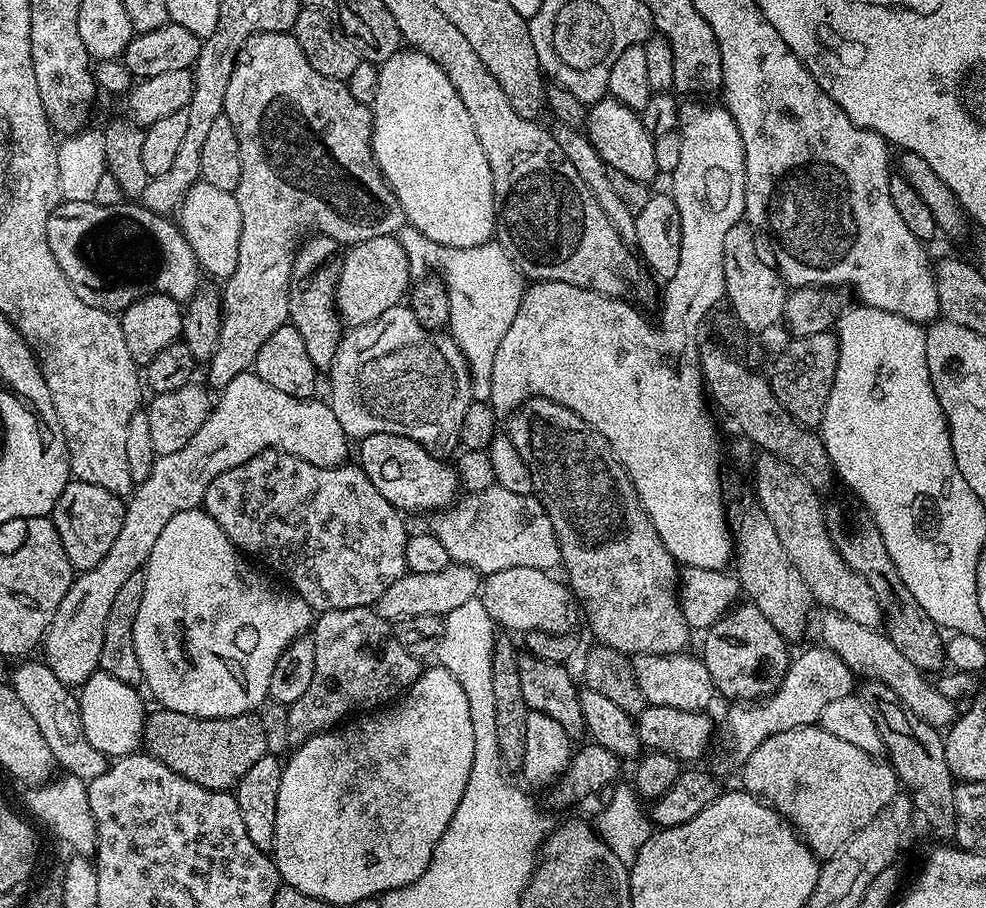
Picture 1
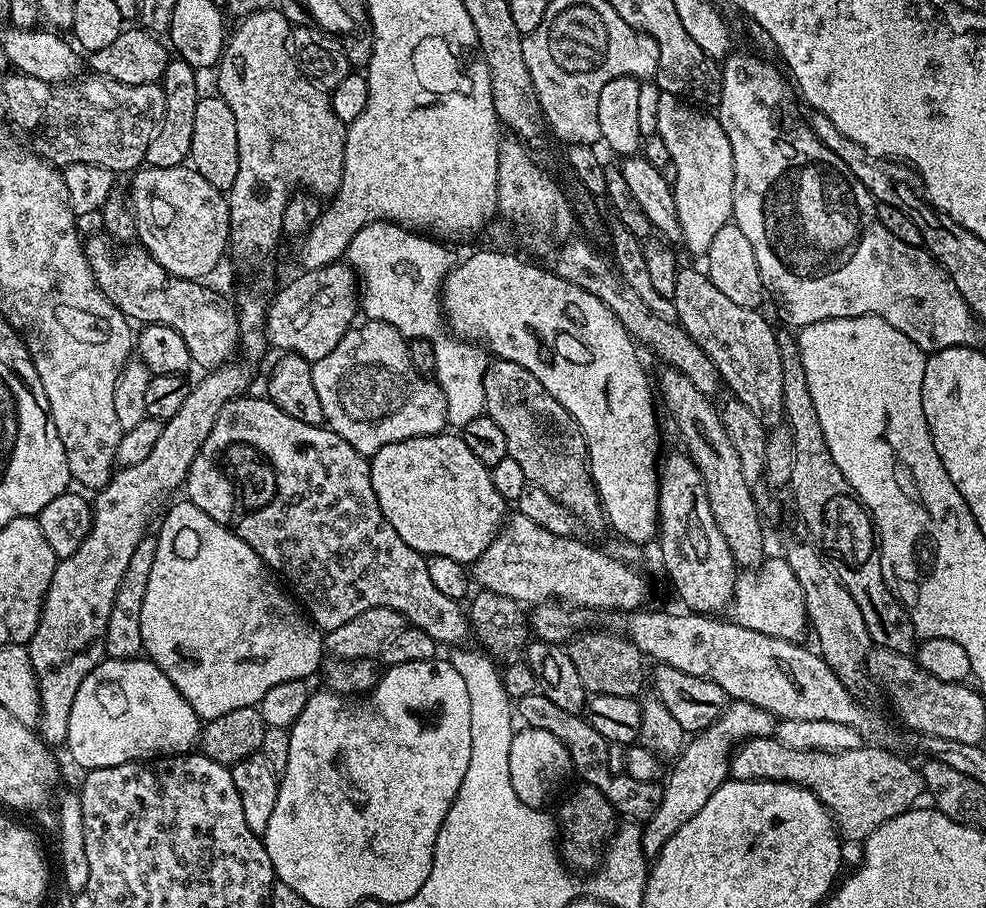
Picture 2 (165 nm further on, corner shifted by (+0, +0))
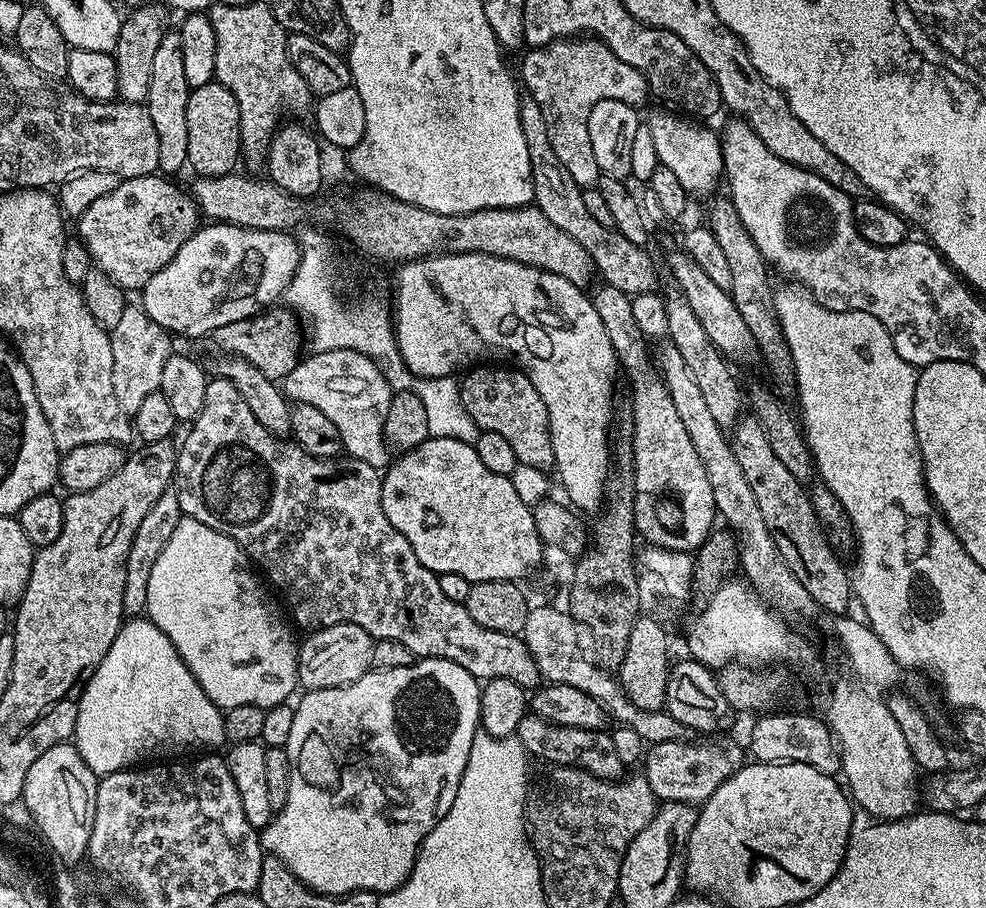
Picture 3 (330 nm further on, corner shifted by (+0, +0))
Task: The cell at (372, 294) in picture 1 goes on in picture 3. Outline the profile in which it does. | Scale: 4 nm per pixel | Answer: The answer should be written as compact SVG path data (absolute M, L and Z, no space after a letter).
M265 310L245 320L230 322L226 326L218 326L210 333L210 341L212 340L213 346L218 351L224 352L220 354L227 354L237 360L250 362L258 370L262 370L262 374L266 374L266 378L280 382L283 381L286 374L290 374L290 370L294 370L294 366L301 359L302 351L300 352L300 340L296 337L296 328L292 325L291 318L293 319L293 317L287 311L284 311L285 313L272 311L276 310Z

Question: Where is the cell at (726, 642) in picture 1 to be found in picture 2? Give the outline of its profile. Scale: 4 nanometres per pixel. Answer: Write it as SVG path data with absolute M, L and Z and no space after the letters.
M677 450L663 457L658 468L660 497L658 498L658 541L660 540L660 560L664 563L664 572L672 579L680 600L687 611L692 614L720 614L725 611L726 602L731 601L736 585L738 568L736 559L730 554L730 546L726 546L726 538L722 538L722 530L718 522L714 522L714 514L710 510L710 498L706 498L706 486L702 482L702 474L698 474L698 466L689 458L687 452Z

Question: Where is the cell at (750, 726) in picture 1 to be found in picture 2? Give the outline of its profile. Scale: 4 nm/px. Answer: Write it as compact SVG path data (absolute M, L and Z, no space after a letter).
M732 700L713 724L695 733L685 743L679 756L675 757L668 781L667 776L663 781L658 810L654 810L654 814L643 825L642 850L645 856L657 856L662 846L670 842L673 834L682 826L686 826L686 822L690 822L690 818L694 818L694 814L698 814L698 810L706 806L706 802L710 802L710 794L714 794L714 790L718 790L724 785L724 781L729 779L730 757L737 745L745 740L753 740L755 736L772 736L773 732L772 713L750 702Z

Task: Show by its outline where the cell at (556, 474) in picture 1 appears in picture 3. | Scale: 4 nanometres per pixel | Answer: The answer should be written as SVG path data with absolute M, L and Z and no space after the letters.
M515 366L507 367L473 367L467 373L469 376L459 381L462 406L481 432L494 431L502 434L510 442L519 463L551 469L554 465L554 446L550 444L546 402L542 402L542 394L538 394L534 382L530 382L527 374Z

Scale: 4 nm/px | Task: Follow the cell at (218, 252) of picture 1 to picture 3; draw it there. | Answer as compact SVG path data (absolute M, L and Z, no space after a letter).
M153 174L151 176L139 176L138 178L130 178L129 180L121 180L120 185L114 190L110 190L110 194L106 194L102 198L94 198L94 202L90 202L90 206L86 206L86 210L78 217L80 224L80 232L78 238L85 244L86 250L91 256L91 263L108 275L108 277L117 284L119 288L125 290L143 289L146 282L150 282L150 278L154 278L154 274L158 274L158 270L162 270L162 266L166 266L174 258L174 254L178 254L178 250L182 250L182 246L192 235L195 234L198 227L198 209L196 201L192 199L187 191L184 192L176 184L171 184L169 177L164 174Z

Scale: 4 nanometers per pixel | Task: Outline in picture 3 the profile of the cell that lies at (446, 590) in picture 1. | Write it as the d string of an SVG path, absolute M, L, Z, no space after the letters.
M335 624L325 628L317 628L305 635L299 645L298 674L296 679L301 689L313 692L346 686L358 678L362 678L372 668L372 636L362 630L362 626L353 624Z

